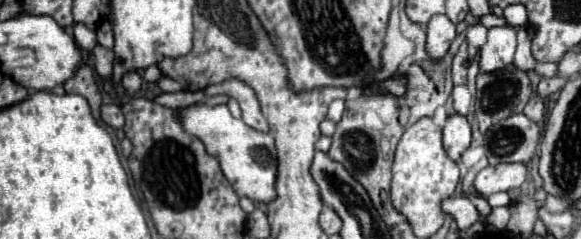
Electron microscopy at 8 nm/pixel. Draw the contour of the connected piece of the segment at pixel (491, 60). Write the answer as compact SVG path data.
M512 25L488 29L488 39L480 47L480 71L492 73L514 61L516 29Z

